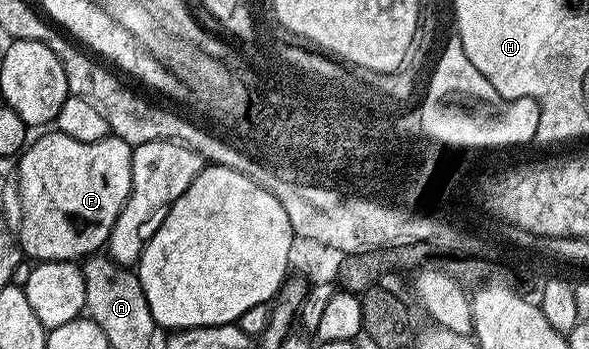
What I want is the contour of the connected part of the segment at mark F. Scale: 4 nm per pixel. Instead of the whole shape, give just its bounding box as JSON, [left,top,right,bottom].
[17,131,133,262]

